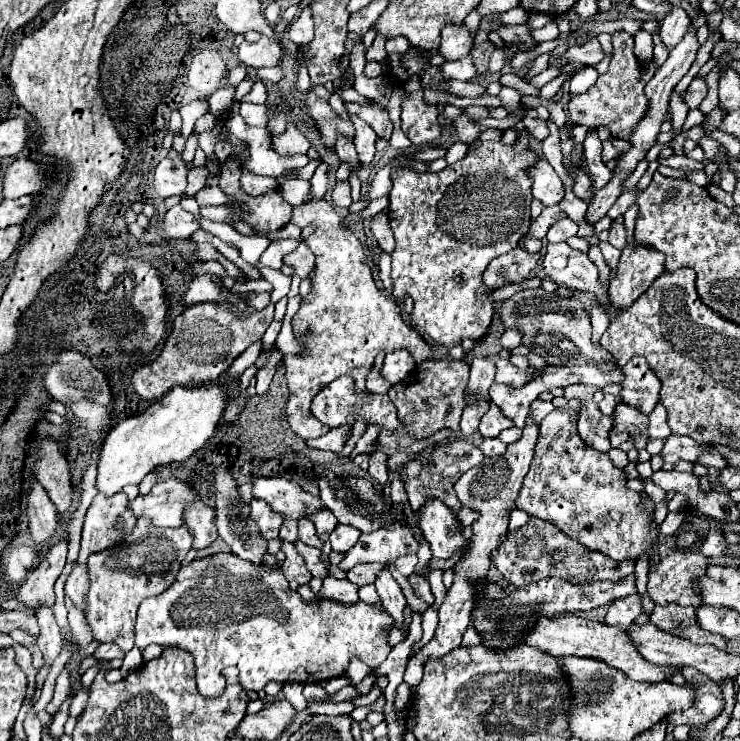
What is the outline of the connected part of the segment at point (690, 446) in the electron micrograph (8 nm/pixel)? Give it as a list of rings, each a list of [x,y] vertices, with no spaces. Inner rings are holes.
[[[671,435],[665,439],[665,447],[663,447],[663,459],[667,463],[677,463],[677,461],[689,461],[691,465],[697,465],[699,455],[703,455],[709,447],[701,447],[699,443],[695,443],[689,437],[681,437],[681,435]]]

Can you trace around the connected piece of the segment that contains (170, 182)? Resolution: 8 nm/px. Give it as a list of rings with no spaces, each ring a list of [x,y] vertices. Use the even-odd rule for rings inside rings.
[[[165,158],[154,170],[154,187],[162,198],[180,195],[187,187],[187,167],[183,159]]]

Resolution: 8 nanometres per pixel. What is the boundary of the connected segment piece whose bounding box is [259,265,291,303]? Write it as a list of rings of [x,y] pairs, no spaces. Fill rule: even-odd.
[[[261,265],[259,271],[261,271],[263,279],[273,285],[273,293],[271,293],[271,301],[273,301],[273,303],[277,303],[281,297],[285,297],[285,295],[289,293],[289,283],[291,283],[291,279],[285,277],[281,271],[273,271],[271,267],[265,267],[265,265]]]

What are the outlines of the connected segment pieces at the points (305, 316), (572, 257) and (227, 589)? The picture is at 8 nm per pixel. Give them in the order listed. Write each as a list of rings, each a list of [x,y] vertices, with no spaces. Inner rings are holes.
[[[319,199],[299,205],[293,209],[291,223],[301,229],[307,225],[315,227],[315,231],[305,239],[305,245],[317,257],[317,267],[313,275],[313,291],[301,303],[301,309],[293,319],[293,333],[303,345],[305,353],[283,357],[289,387],[285,411],[289,427],[301,439],[313,439],[327,433],[327,427],[319,423],[309,409],[321,387],[341,375],[351,375],[357,385],[357,394],[363,397],[367,391],[367,373],[371,371],[377,353],[407,349],[417,365],[435,357],[431,355],[427,341],[403,321],[399,303],[391,297],[385,297],[375,285],[361,241],[349,227],[343,225],[343,219],[335,213],[331,203]],[[303,333],[307,335],[303,337]]]
[[[547,243],[545,273],[551,281],[559,285],[593,293],[607,307],[609,313],[617,309],[609,299],[609,289],[599,283],[597,267],[587,257],[587,253],[571,249],[567,243]]]
[[[217,553],[205,559],[197,559],[183,565],[175,583],[157,597],[149,597],[141,603],[137,615],[135,645],[143,651],[147,645],[157,643],[161,647],[187,649],[197,661],[197,687],[201,695],[215,697],[225,689],[221,671],[225,667],[239,669],[239,681],[247,691],[261,691],[269,681],[281,683],[321,683],[331,677],[339,677],[347,671],[349,661],[359,657],[369,667],[379,667],[387,653],[387,637],[381,631],[389,631],[393,619],[367,603],[343,605],[329,599],[317,599],[305,603],[297,591],[289,591],[287,579],[273,567],[257,567],[249,561],[241,561],[233,553]]]

